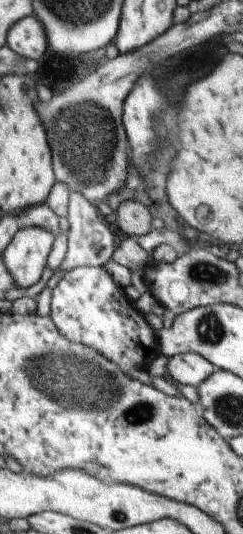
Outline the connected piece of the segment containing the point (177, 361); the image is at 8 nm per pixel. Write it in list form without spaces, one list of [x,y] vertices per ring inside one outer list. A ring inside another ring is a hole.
[[[181,353],[168,357],[167,377],[174,383],[199,386],[216,368],[199,354]]]

